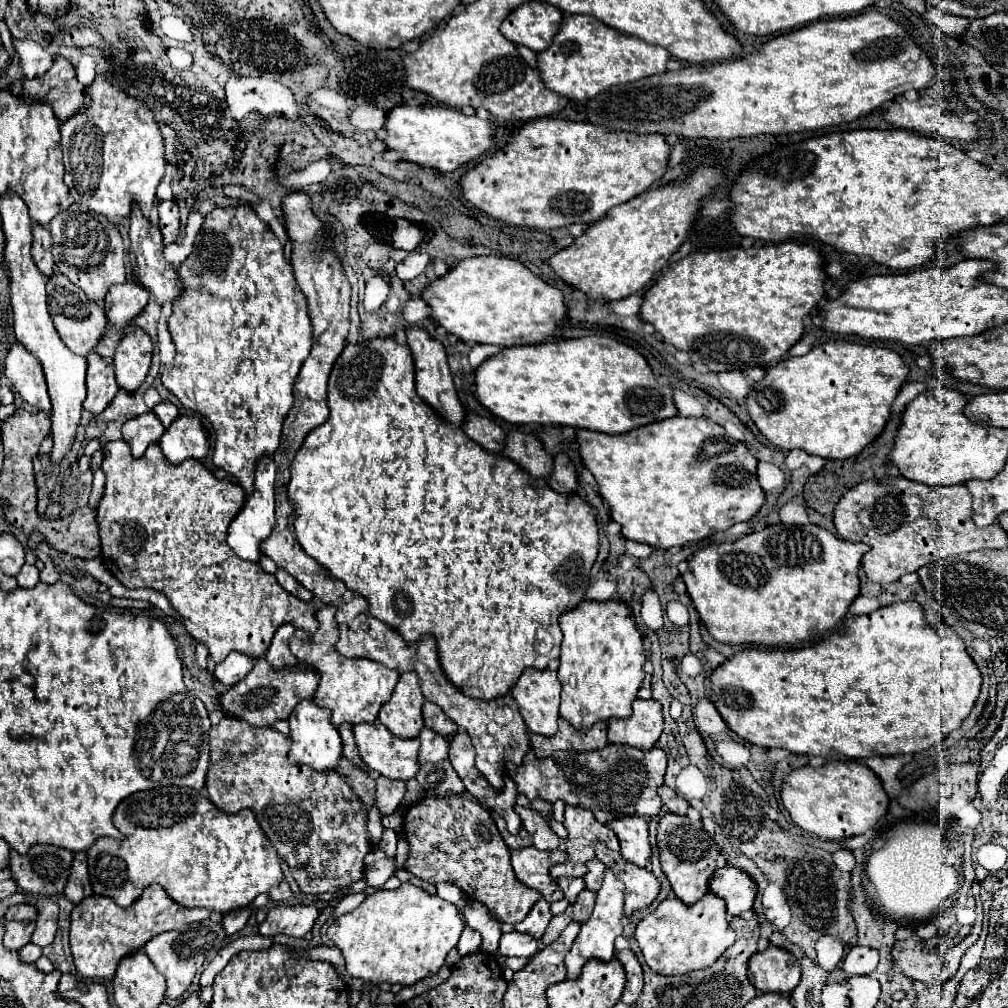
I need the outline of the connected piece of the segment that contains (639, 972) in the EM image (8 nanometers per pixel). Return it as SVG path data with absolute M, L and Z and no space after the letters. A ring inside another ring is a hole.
M631 949L619 951L617 959L621 961L621 965L625 967L625 973L627 973L627 985L625 985L621 1001L631 1005L641 995L641 989L643 989L643 969L641 969L641 963L639 963L639 959L635 957L635 953Z

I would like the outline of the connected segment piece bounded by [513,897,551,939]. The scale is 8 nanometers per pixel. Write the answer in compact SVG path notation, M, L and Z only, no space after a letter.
M543 897L533 905L533 909L527 913L527 917L525 917L525 921L521 923L515 923L513 927L515 927L515 931L521 931L521 933L529 933L529 935L533 935L533 937L537 937L537 939L541 939L541 935L545 933L545 929L547 929L547 923L549 923L549 919L551 919L551 909L549 909L551 905L547 905L547 901L543 901Z

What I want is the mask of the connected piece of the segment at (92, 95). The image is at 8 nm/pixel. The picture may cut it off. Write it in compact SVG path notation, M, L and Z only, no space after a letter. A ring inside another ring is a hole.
M97 75L95 81L87 87L85 95L91 99L89 107L83 107L75 117L69 117L61 123L61 151L63 151L63 163L65 163L65 183L69 185L69 191L73 199L81 205L85 205L91 211L99 211L107 215L111 223L121 223L131 213L131 203L139 203L143 215L151 217L151 207L155 199L155 189L165 173L165 141L159 133L159 123L155 121L155 115L147 105L115 85L111 85L103 75Z

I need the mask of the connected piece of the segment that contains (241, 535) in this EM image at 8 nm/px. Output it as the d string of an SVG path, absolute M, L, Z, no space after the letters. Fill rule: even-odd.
M261 457L255 467L255 489L251 495L247 495L241 511L229 525L227 533L227 543L229 547L243 559L247 561L257 561L259 559L259 543L269 537L273 525L275 525L275 493L273 493L273 483L275 483L275 463L271 457Z

